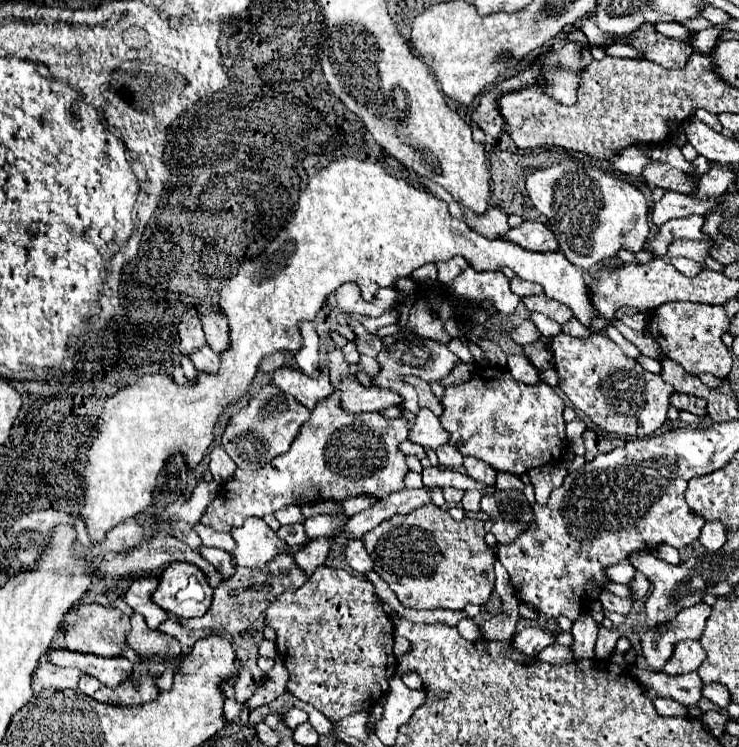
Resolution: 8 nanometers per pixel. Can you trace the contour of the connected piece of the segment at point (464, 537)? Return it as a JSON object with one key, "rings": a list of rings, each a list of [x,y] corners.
{"rings":[[[428,503],[406,515],[394,515],[362,537],[374,571],[410,609],[462,611],[466,603],[484,605],[494,589],[494,553],[484,543],[484,521],[454,521],[448,511]]]}

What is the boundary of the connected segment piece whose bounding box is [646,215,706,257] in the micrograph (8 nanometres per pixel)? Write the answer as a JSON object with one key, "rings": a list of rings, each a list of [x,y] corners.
{"rings":[[[690,215],[690,217],[680,217],[680,219],[670,219],[666,221],[654,235],[654,239],[648,241],[648,249],[654,257],[664,257],[668,253],[668,245],[674,239],[694,239],[694,241],[704,241],[706,235],[702,233],[702,215]]]}

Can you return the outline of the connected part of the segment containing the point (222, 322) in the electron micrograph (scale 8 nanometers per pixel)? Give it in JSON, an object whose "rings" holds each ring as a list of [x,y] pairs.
{"rings":[[[208,311],[200,317],[204,333],[206,333],[206,341],[212,347],[214,353],[222,353],[226,351],[228,345],[228,323],[226,317],[220,317],[216,311]]]}

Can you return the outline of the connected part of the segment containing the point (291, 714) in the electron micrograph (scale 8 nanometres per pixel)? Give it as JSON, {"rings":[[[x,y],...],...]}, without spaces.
{"rings":[[[290,709],[290,711],[286,711],[284,713],[284,719],[282,719],[288,727],[298,727],[300,723],[304,723],[308,721],[308,715],[304,713],[304,711],[300,711],[300,709]]]}

